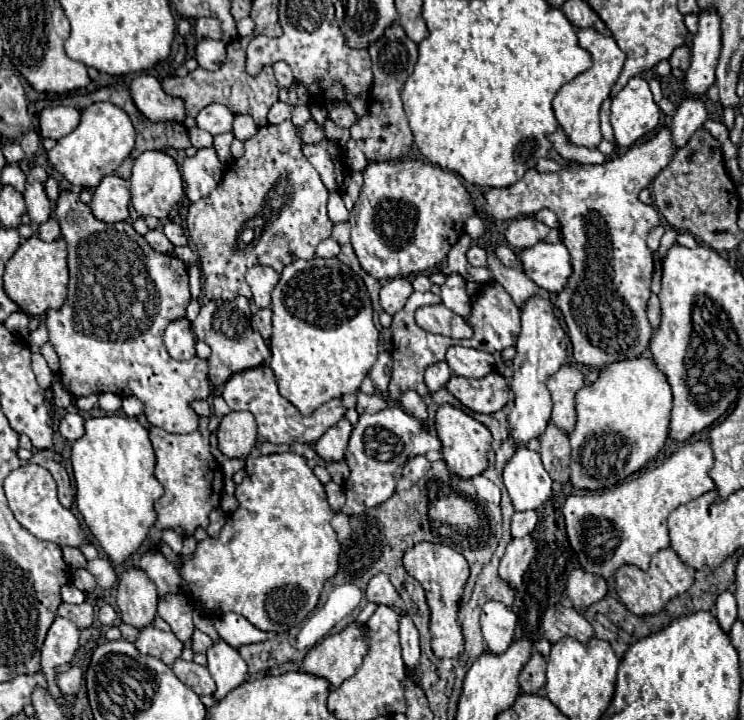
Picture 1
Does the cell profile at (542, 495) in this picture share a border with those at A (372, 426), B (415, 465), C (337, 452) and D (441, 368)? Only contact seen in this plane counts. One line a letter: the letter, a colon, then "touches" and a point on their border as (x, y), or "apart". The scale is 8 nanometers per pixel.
A: apart
B: apart
C: apart
D: apart

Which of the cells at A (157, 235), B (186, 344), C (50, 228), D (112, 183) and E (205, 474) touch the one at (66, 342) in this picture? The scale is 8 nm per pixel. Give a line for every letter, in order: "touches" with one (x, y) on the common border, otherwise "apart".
A: touches (154, 248)
B: touches (166, 349)
C: touches (58, 224)
D: touches (103, 220)
E: touches (173, 432)

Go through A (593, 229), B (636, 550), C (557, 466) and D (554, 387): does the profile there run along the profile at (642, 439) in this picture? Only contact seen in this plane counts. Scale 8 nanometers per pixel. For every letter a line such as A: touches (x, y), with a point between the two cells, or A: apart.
A: touches (623, 360)
B: touches (591, 491)
C: touches (569, 458)
D: touches (575, 407)

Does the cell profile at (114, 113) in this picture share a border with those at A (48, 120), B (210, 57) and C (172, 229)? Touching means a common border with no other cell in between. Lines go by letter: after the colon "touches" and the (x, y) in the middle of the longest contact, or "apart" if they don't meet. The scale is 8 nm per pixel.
A: touches (71, 130)
B: apart
C: apart

